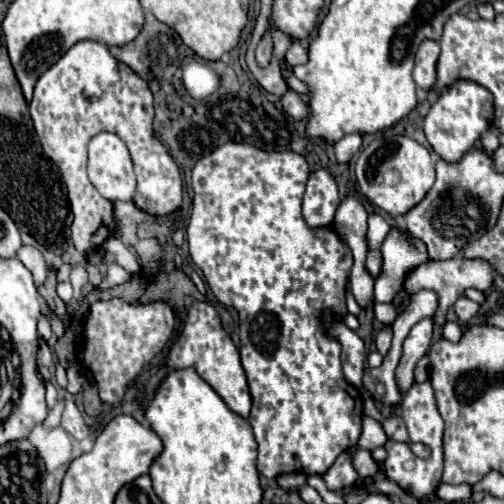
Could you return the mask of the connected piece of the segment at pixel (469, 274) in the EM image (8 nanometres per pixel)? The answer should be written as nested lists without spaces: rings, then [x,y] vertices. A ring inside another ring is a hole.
[[[458,254],[452,260],[444,260],[444,262],[430,260],[430,262],[418,266],[416,270],[412,270],[412,274],[408,274],[408,278],[404,282],[404,290],[408,294],[414,294],[414,292],[424,290],[424,288],[438,292],[440,294],[440,306],[438,306],[438,310],[434,314],[434,322],[436,322],[436,326],[442,328],[446,322],[448,308],[462,296],[462,292],[466,288],[476,288],[480,292],[486,292],[494,282],[494,274],[496,274],[496,270],[494,270],[494,266],[490,262],[486,262],[482,258],[464,258],[462,254]]]

